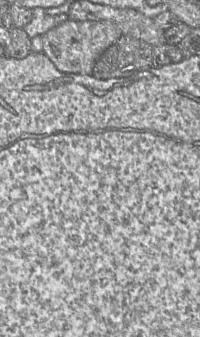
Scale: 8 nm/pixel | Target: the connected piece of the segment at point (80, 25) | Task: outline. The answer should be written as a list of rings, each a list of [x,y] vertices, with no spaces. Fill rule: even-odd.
[[[65,20],[42,35],[42,52],[64,73],[91,74],[98,57],[122,36],[110,21]]]

